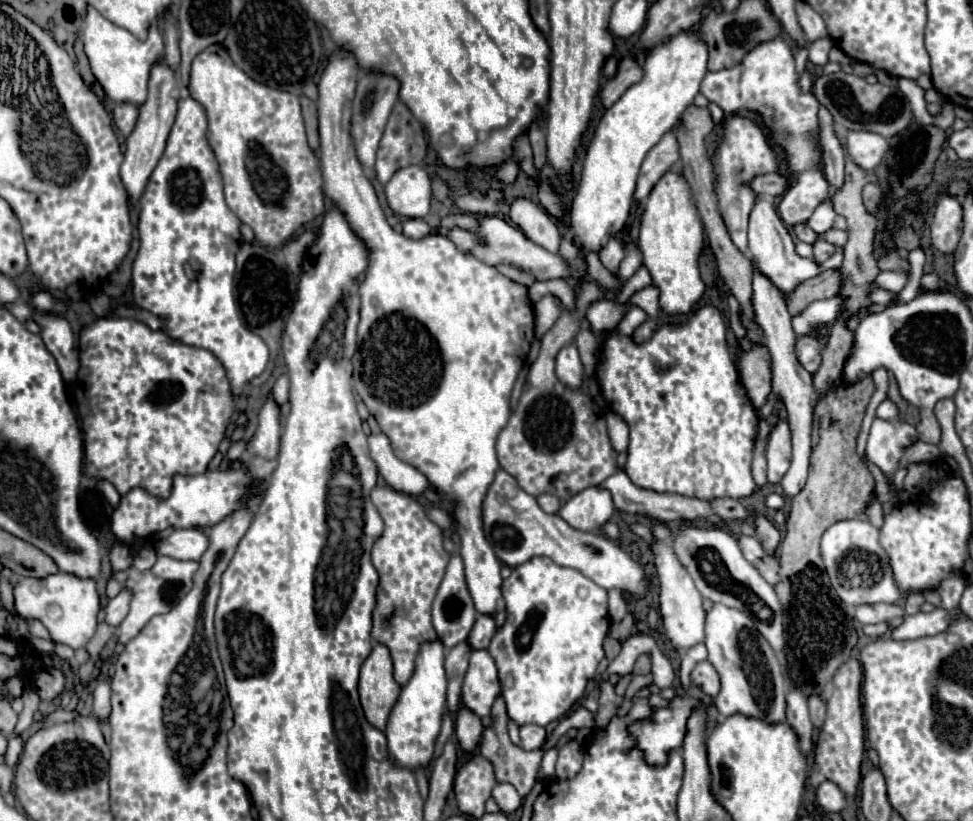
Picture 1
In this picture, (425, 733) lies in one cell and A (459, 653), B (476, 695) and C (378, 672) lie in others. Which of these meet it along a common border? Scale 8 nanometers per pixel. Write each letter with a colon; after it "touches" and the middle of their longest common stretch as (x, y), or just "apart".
A: touches (446, 679)
B: apart
C: touches (391, 708)

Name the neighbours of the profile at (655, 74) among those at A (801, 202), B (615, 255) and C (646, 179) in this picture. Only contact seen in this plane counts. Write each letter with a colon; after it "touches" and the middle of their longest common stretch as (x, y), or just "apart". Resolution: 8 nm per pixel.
A: touches (701, 82)
B: touches (606, 243)
C: touches (643, 160)

